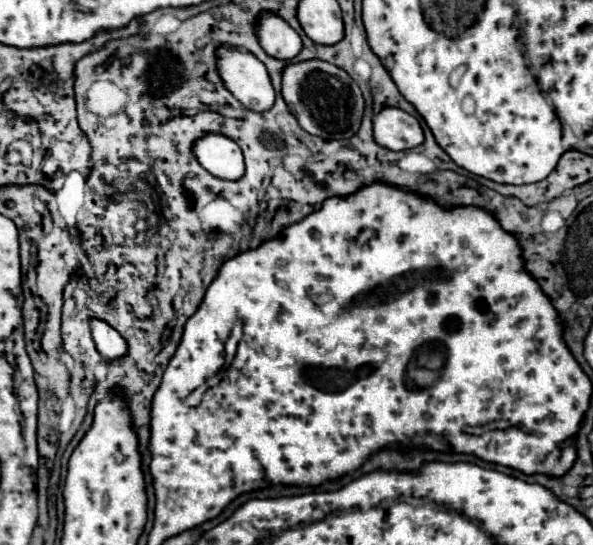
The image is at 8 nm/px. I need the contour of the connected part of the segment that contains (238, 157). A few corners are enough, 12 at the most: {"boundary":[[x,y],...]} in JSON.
{"boundary":[[224,135],[196,141],[200,165],[218,179],[244,175],[242,149]]}

